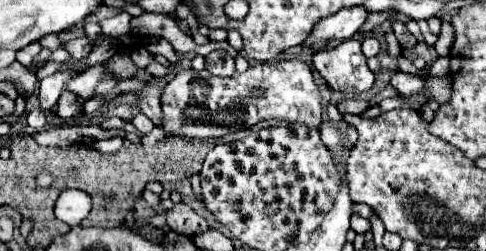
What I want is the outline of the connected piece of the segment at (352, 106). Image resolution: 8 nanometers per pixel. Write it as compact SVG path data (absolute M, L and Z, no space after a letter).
M346 100L346 102L340 102L340 104L338 104L338 110L340 110L342 114L360 114L360 112L364 112L368 106L370 106L368 102Z

